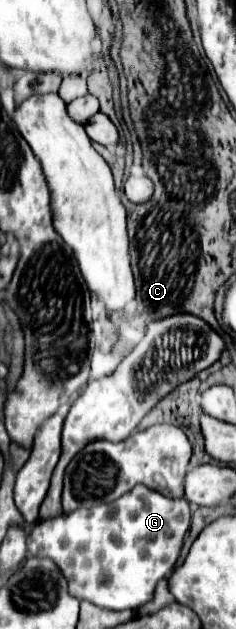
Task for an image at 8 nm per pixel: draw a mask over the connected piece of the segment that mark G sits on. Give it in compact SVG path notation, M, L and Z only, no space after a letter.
M137 485L133 491L129 491L127 495L119 497L117 501L113 501L111 505L97 505L97 507L91 507L91 509L77 509L75 513L63 513L59 517L53 517L53 519L47 519L47 521L39 521L35 523L35 527L31 529L29 537L27 537L27 551L29 555L39 555L39 557L51 557L61 569L63 569L63 575L67 577L69 581L69 589L71 589L71 595L79 597L79 599L87 599L91 603L95 603L97 607L103 607L103 609L115 609L115 611L123 611L123 609L137 609L139 605L147 603L153 599L153 593L155 593L155 585L163 579L163 577L169 577L171 571L173 571L173 565L177 563L177 557L181 553L181 547L183 547L183 539L189 531L189 521L191 521L191 511L189 511L189 503L185 499L167 499L163 497L161 493L157 491L151 491L147 489L145 485Z

